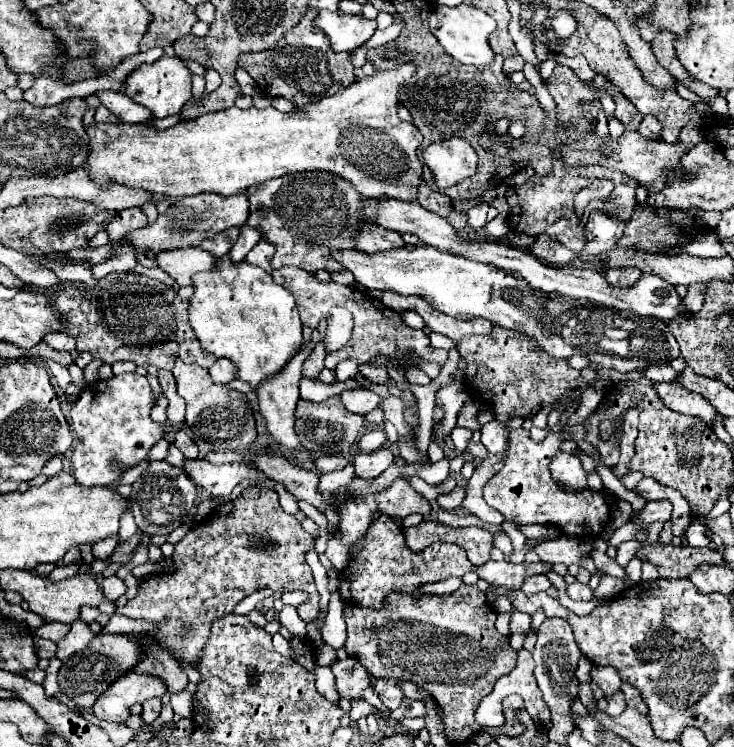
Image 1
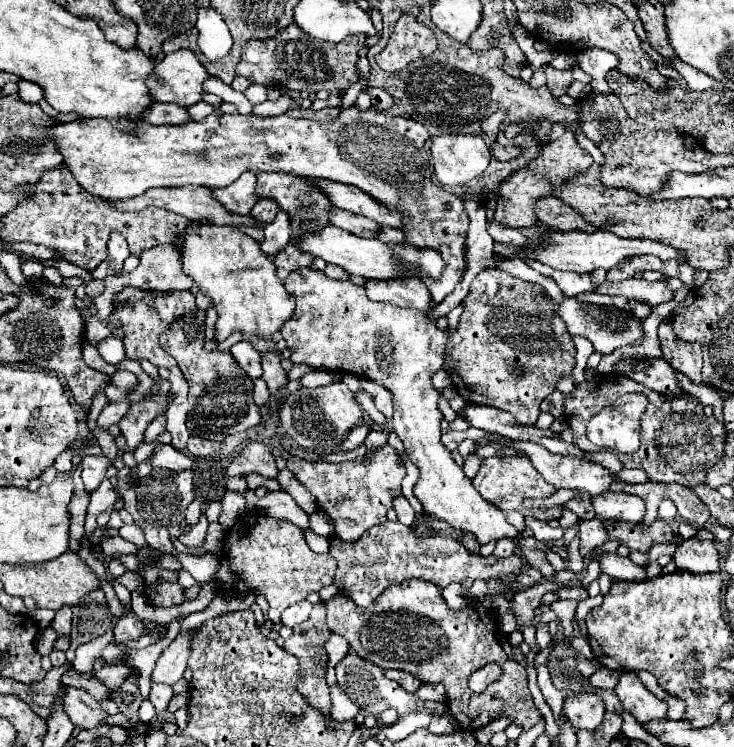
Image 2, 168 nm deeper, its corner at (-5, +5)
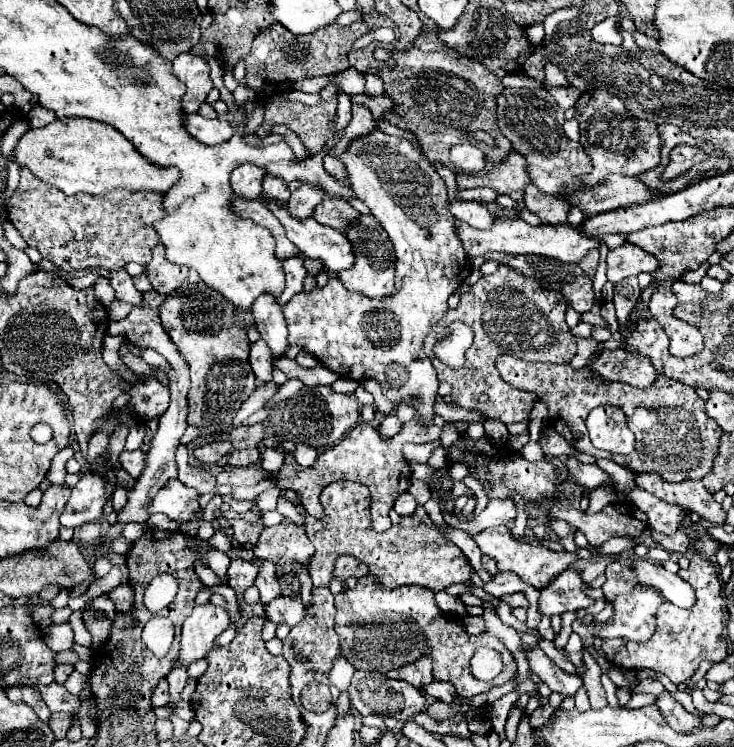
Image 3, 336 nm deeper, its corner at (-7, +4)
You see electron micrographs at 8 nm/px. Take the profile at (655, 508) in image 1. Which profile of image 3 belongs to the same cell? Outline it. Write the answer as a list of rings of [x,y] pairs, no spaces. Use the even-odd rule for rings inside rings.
[[[489,500],[487,508],[469,522],[459,522],[457,518],[449,520],[447,516],[445,516],[445,520],[455,528],[465,530],[467,534],[477,534],[477,532],[481,532],[485,528],[493,528],[493,526],[499,526],[499,524],[513,522],[515,512],[517,512],[517,506],[515,506],[513,500]]]

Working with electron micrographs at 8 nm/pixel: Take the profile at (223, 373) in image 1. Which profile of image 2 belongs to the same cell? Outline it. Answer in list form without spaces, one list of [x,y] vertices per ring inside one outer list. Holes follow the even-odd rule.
[[[239,341],[229,349],[235,357],[235,361],[247,371],[247,375],[251,379],[261,377],[263,369],[261,369],[261,353],[249,343],[249,341]]]

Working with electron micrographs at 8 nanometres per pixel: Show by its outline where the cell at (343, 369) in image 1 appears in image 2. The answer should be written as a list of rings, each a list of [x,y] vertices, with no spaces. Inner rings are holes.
[[[309,371],[299,381],[305,387],[321,387],[321,385],[333,383],[333,377],[335,377],[335,373],[329,373],[329,371]]]

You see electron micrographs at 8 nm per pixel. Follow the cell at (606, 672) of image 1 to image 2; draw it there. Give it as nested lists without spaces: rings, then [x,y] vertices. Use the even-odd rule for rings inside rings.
[[[621,673],[615,693],[621,699],[623,707],[639,723],[645,723],[645,721],[651,721],[651,719],[667,719],[667,703],[663,699],[657,699],[637,679],[635,673]]]

